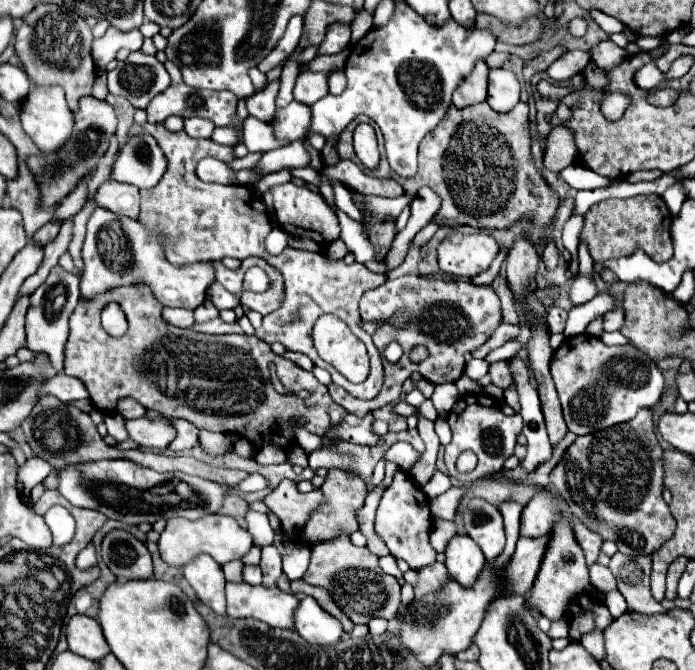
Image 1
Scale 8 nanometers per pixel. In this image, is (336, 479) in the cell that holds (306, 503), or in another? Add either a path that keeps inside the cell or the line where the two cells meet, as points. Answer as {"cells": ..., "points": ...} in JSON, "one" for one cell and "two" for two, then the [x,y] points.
{"cells":"two","points":[[304,538],[304,529],[311,514],[322,510],[322,507],[326,504],[326,496],[323,494],[322,487]]}

